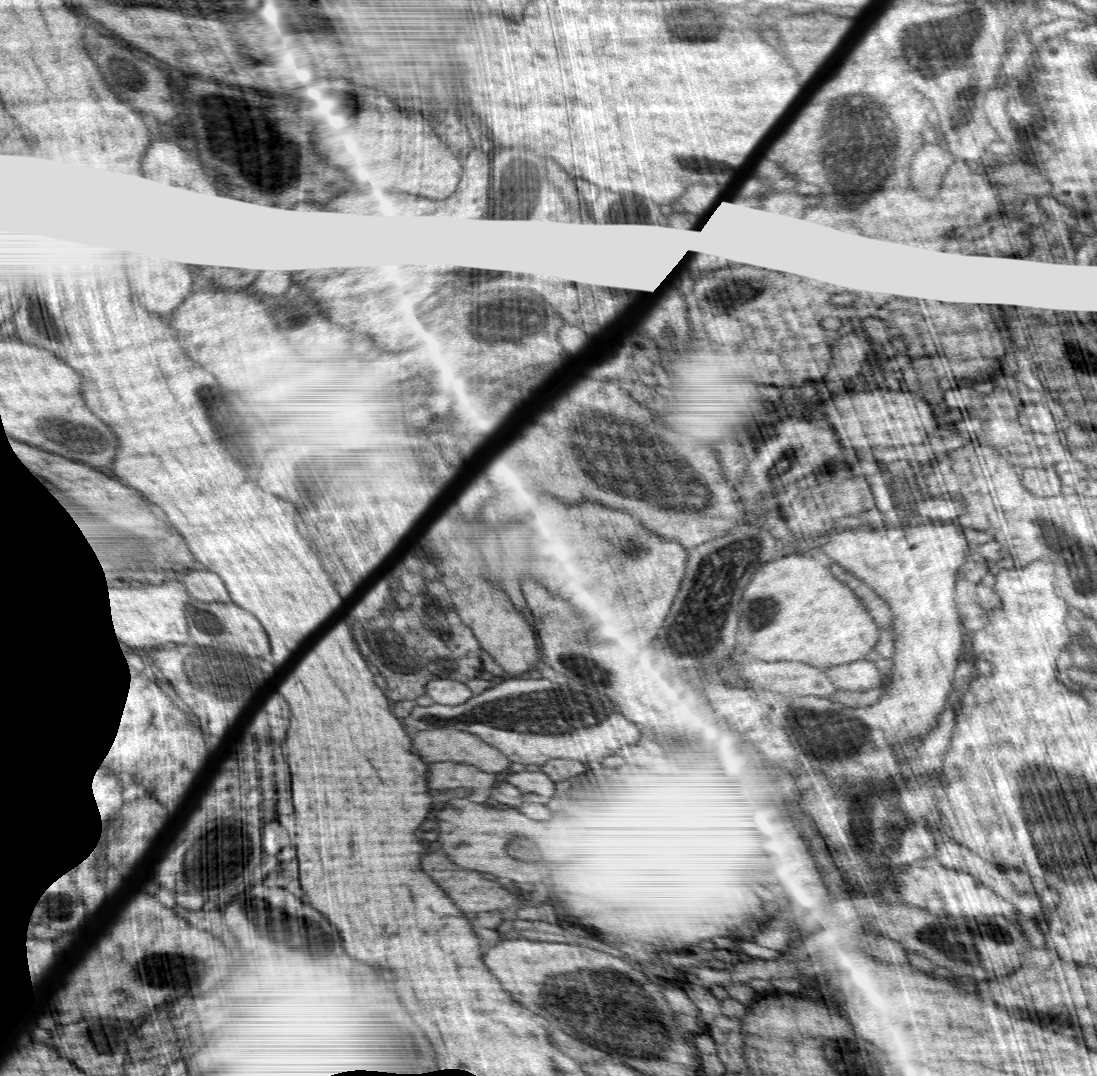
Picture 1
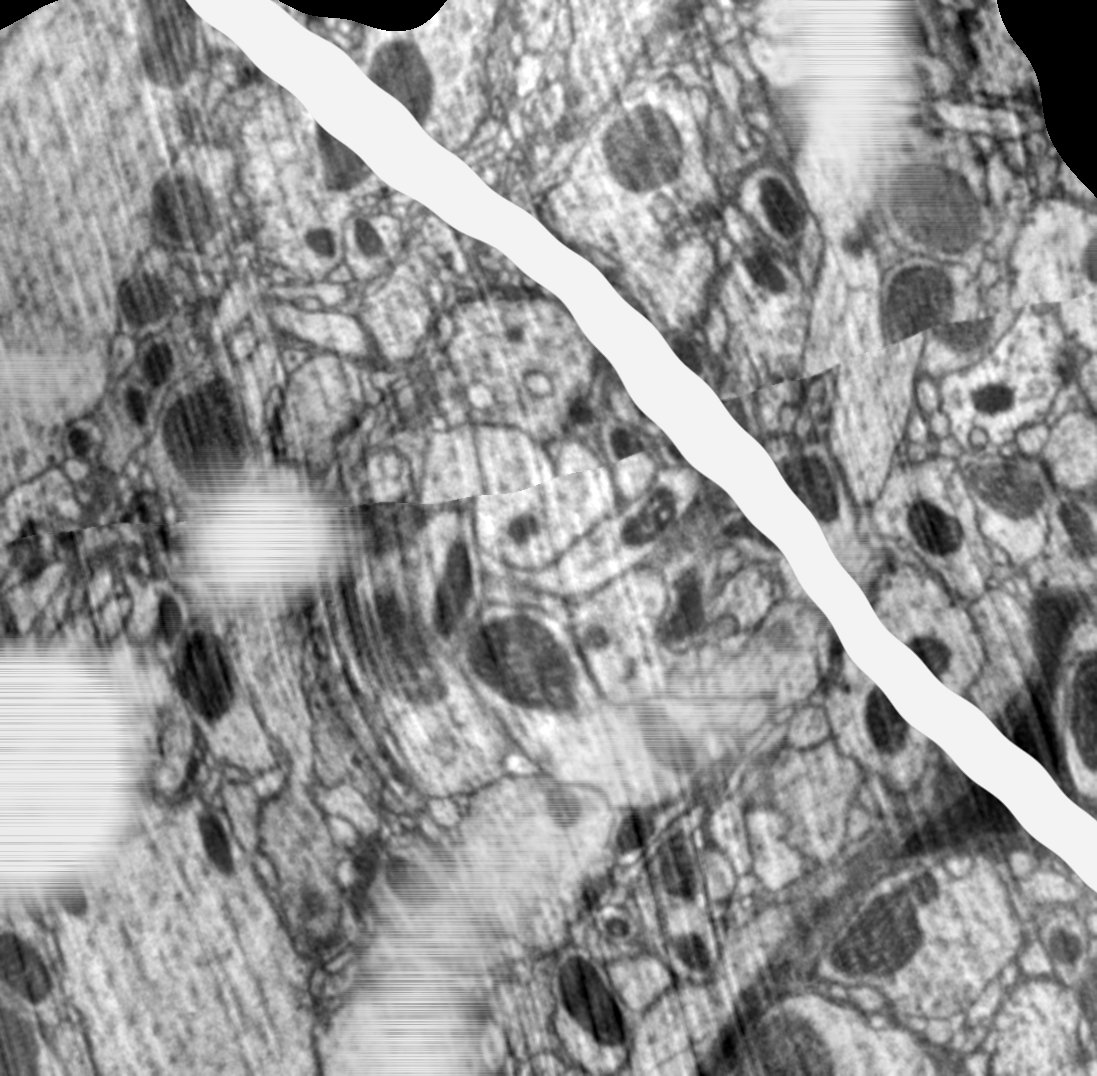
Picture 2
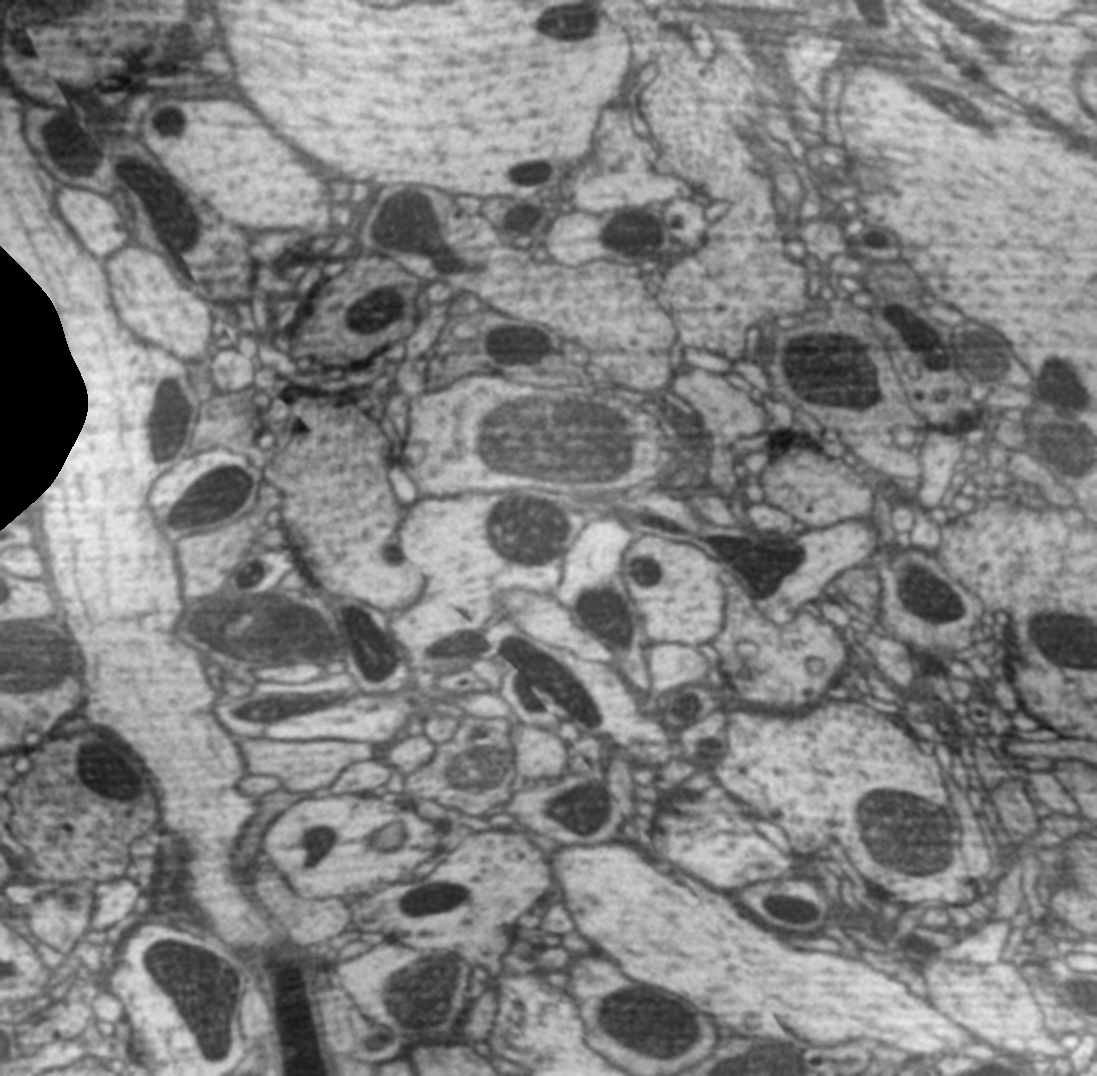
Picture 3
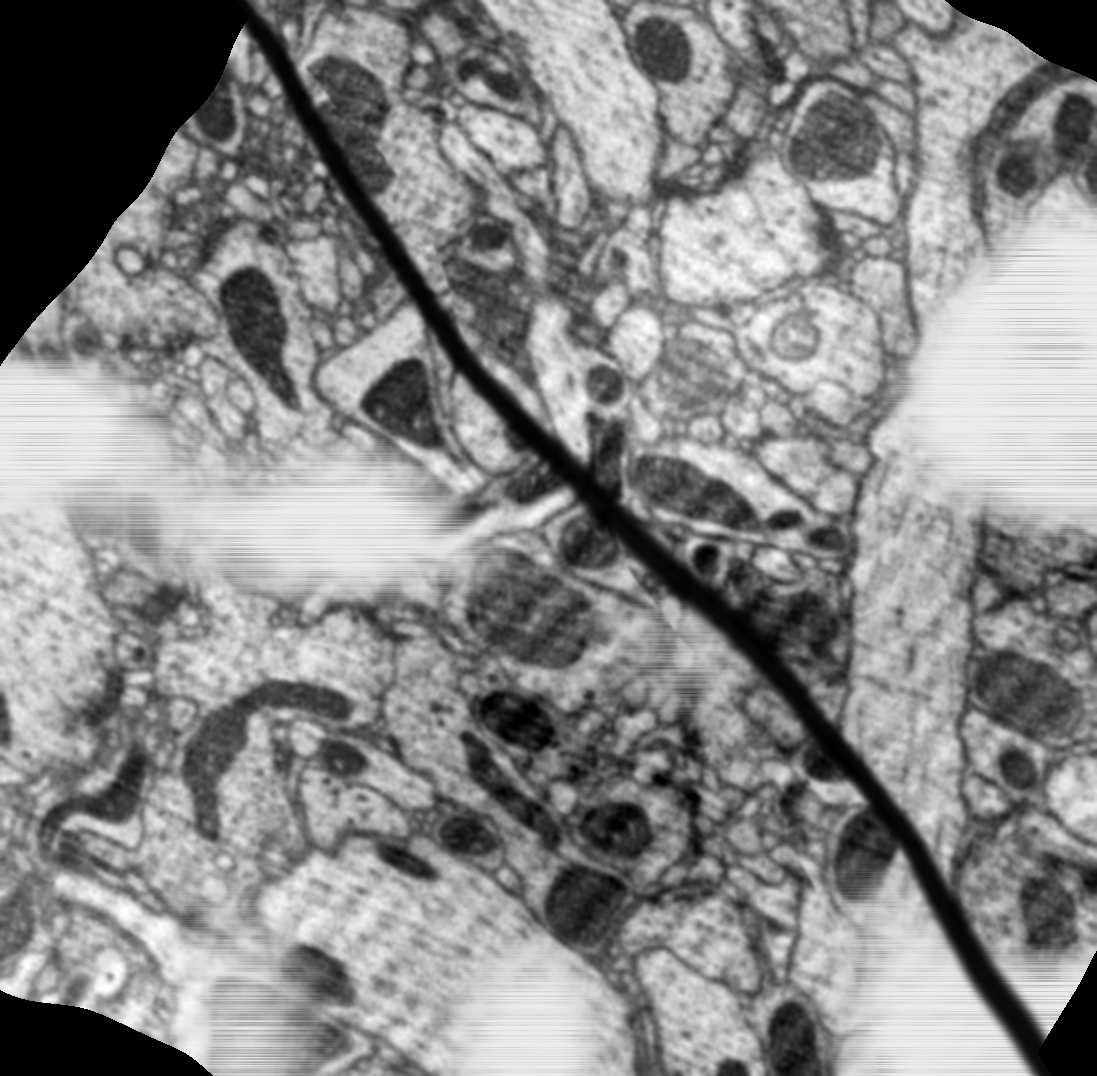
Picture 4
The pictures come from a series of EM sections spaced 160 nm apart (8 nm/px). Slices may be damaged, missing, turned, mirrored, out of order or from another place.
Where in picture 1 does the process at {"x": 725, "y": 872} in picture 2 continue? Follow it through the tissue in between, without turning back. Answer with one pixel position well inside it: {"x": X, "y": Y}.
{"x": 445, "y": 692}

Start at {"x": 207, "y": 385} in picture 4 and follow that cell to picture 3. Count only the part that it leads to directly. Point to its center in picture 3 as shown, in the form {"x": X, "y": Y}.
{"x": 925, "y": 534}

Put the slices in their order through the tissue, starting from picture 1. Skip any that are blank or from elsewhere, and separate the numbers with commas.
1, 4, 3, 2

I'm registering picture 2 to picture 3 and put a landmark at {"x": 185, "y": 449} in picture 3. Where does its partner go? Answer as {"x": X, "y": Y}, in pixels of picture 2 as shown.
{"x": 555, "y": 1047}

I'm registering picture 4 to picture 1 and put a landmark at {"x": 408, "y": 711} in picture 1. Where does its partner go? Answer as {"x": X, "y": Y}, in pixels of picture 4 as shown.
{"x": 819, "y": 543}

